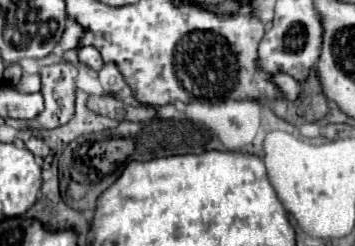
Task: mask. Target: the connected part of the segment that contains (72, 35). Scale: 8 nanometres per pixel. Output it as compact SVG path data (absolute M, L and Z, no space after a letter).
M67 17L65 32L63 32L61 40L59 40L61 50L63 50L63 52L67 52L69 48L75 48L75 46L79 44L81 34L83 34L83 28L81 28L81 26L75 22L74 18Z

